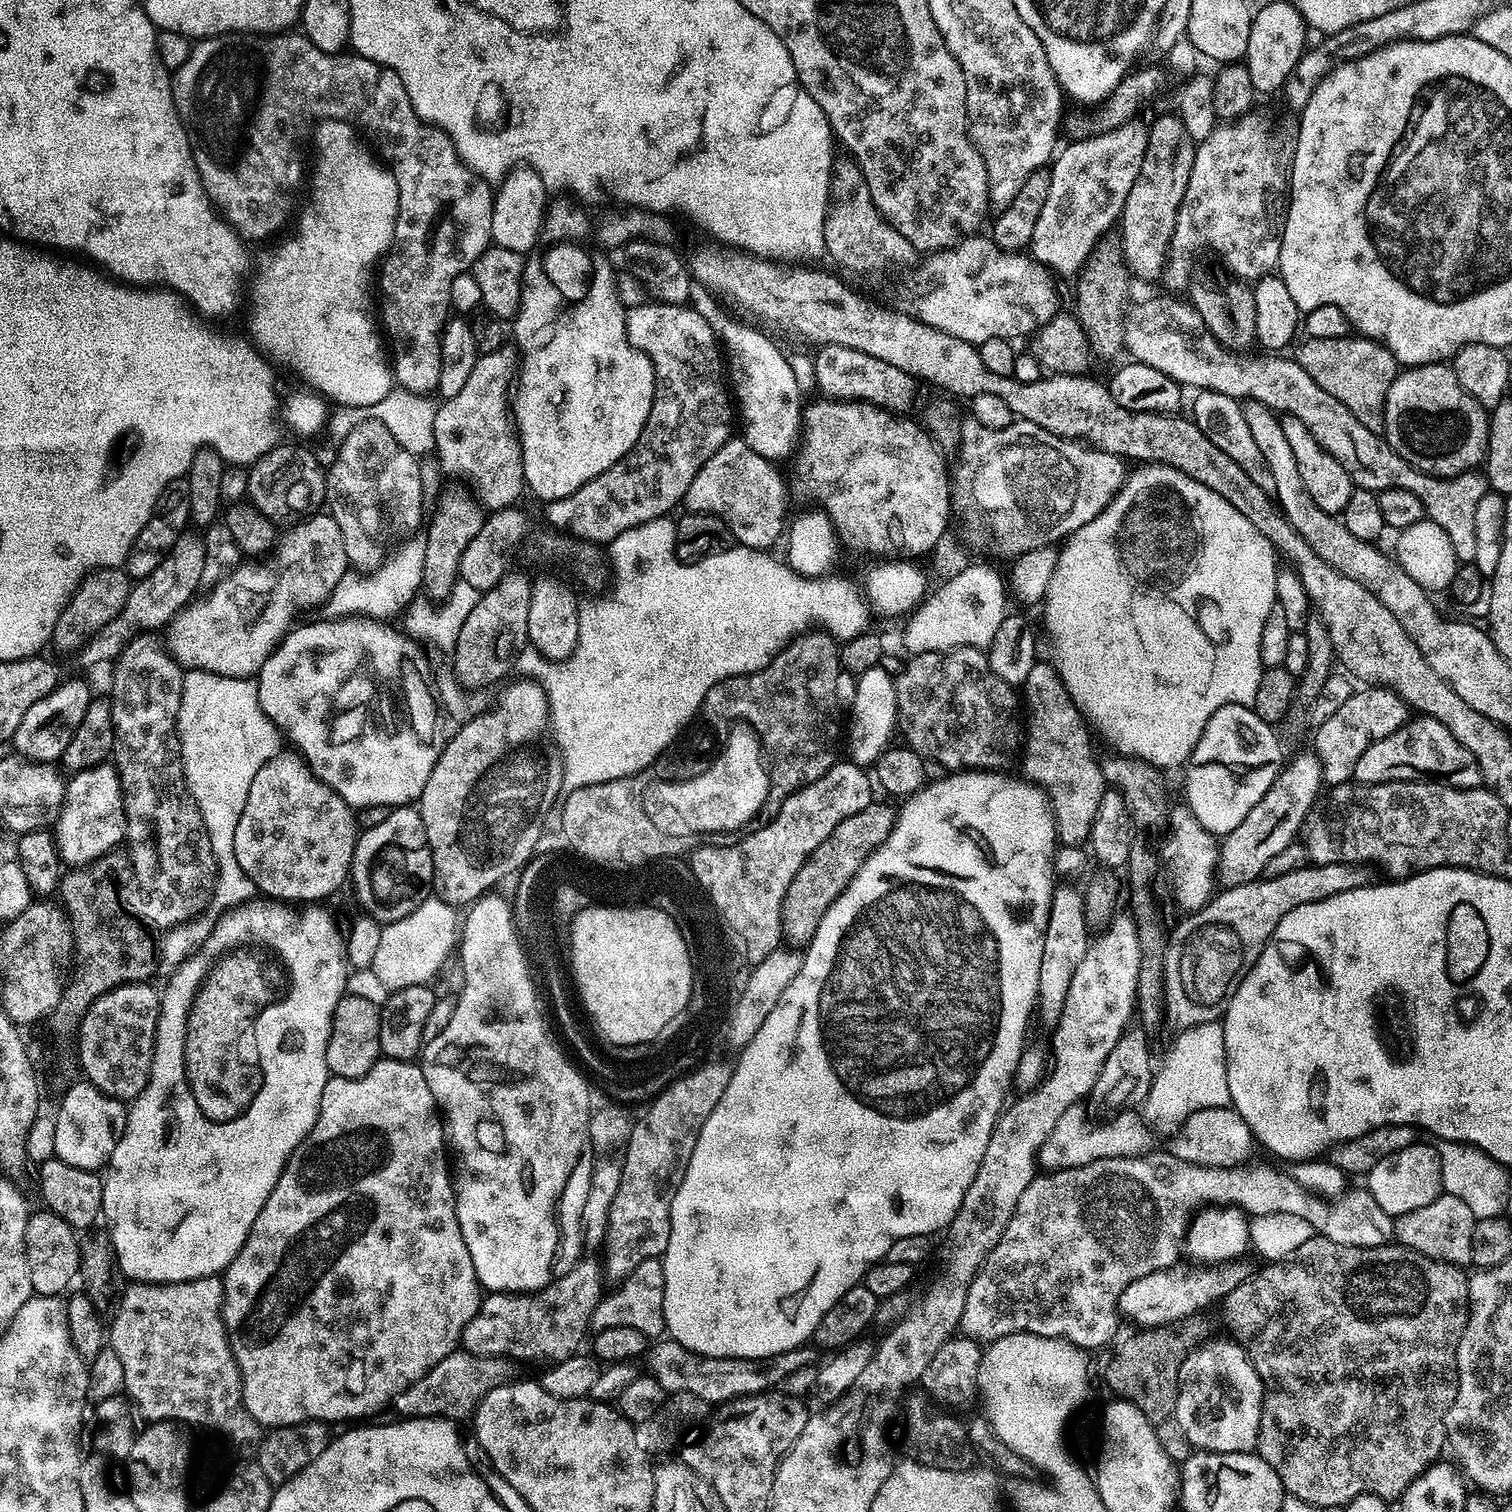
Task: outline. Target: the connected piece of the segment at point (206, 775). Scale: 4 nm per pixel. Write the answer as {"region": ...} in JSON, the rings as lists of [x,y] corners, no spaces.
{"region":[[[188,670],[185,671],[182,686],[178,735],[184,777],[202,814],[202,822],[214,850],[219,891],[232,896],[243,890],[246,880],[244,871],[238,866],[238,858],[234,858],[234,830],[238,830],[238,818],[242,818],[242,810],[246,807],[246,794],[250,794],[250,782],[254,782],[254,774],[258,774],[258,770],[262,770],[262,766],[266,766],[270,758],[279,756],[282,751],[282,734],[266,718],[258,702],[255,679]]]}

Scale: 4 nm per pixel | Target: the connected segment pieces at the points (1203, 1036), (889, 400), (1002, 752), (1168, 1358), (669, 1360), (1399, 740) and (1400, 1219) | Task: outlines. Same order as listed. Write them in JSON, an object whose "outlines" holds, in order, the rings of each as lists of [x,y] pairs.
{"outlines":[[[[1211,1020],[1205,1024],[1199,1024],[1193,1028],[1185,1028],[1177,1031],[1176,1041],[1168,1048],[1164,1061],[1159,1061],[1152,1077],[1152,1085],[1146,1094],[1142,1105],[1144,1121],[1153,1133],[1172,1132],[1176,1134],[1183,1129],[1184,1123],[1190,1114],[1198,1114],[1194,1108],[1194,1098],[1200,1098],[1200,1082],[1226,1082],[1226,1042],[1224,1041],[1223,1023]]],[[[826,344],[819,349],[812,372],[816,375],[819,395],[833,401],[858,400],[861,404],[872,404],[875,408],[885,408],[887,412],[907,413],[908,407],[916,400],[917,381],[908,376],[898,366],[882,362],[862,350],[850,350],[846,346]]],[[[952,648],[949,652],[927,652],[921,656],[912,656],[909,664],[895,677],[897,692],[897,714],[899,716],[898,732],[904,735],[903,743],[912,748],[919,756],[929,761],[937,760],[944,770],[983,770],[985,772],[1000,772],[1008,770],[1008,767],[1017,759],[1022,748],[1022,700],[1017,689],[1013,685],[1002,682],[998,674],[990,666],[987,655],[978,648]]],[[[1172,1326],[1162,1328],[1146,1328],[1137,1331],[1137,1336],[1132,1336],[1116,1352],[1116,1357],[1104,1368],[1104,1380],[1112,1392],[1121,1396],[1121,1401],[1138,1406],[1142,1414],[1151,1420],[1153,1425],[1160,1426],[1164,1419],[1171,1417],[1176,1410],[1176,1389],[1180,1379],[1180,1336],[1177,1329]]],[[[671,1338],[661,1339],[650,1348],[652,1358],[651,1375],[656,1377],[665,1393],[685,1392],[694,1394],[697,1401],[708,1404],[724,1404],[744,1399],[745,1396],[756,1396],[760,1392],[779,1389],[784,1380],[796,1370],[813,1363],[811,1347],[805,1346],[774,1354],[770,1358],[714,1358],[703,1356]]],[[[1423,714],[1394,730],[1394,734],[1375,740],[1366,754],[1358,758],[1352,774],[1358,784],[1385,784],[1395,780],[1435,782],[1455,788],[1479,788],[1484,784],[1478,758],[1474,758],[1442,722]]],[[[1442,1194],[1434,1198],[1430,1206],[1421,1206],[1418,1210],[1410,1210],[1410,1214],[1395,1217],[1395,1239],[1403,1247],[1412,1248],[1431,1260],[1444,1260],[1447,1264],[1468,1266],[1472,1264],[1470,1246],[1474,1242],[1476,1221],[1476,1216],[1470,1214],[1470,1206],[1466,1206],[1462,1198]]]]}

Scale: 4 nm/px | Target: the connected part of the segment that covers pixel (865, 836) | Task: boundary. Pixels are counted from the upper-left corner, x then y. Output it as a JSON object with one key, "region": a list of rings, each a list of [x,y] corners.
{"region":[[[873,802],[858,814],[850,814],[850,818],[842,818],[838,826],[830,833],[830,838],[802,862],[802,870],[794,874],[794,882],[790,882],[790,890],[786,890],[784,899],[783,926],[784,940],[794,946],[807,945],[814,938],[818,930],[818,922],[822,922],[822,914],[839,898],[842,890],[862,870],[862,866],[895,827],[898,817],[897,809],[892,809],[888,804]]]}

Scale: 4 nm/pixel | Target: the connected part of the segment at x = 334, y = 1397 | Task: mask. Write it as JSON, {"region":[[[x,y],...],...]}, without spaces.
{"region":[[[381,1058],[376,1061],[373,1068],[366,1070],[366,1074],[362,1074],[362,1078],[332,1076],[326,1082],[326,1090],[322,1090],[322,1102],[318,1110],[318,1118],[314,1122],[310,1134],[306,1134],[306,1138],[290,1154],[274,1190],[270,1190],[270,1198],[266,1198],[266,1206],[262,1206],[262,1214],[258,1214],[258,1218],[254,1218],[254,1226],[250,1226],[250,1234],[242,1248],[238,1250],[238,1254],[224,1269],[222,1279],[224,1282],[224,1325],[228,1331],[228,1341],[232,1347],[232,1353],[238,1362],[238,1370],[244,1387],[244,1405],[246,1410],[250,1410],[253,1418],[268,1430],[310,1422],[311,1420],[325,1422],[333,1422],[332,1420],[363,1421],[360,1420],[363,1416],[372,1416],[375,1412],[382,1411],[387,1404],[389,1407],[402,1390],[406,1390],[414,1382],[418,1382],[418,1378],[422,1378],[431,1368],[438,1366],[438,1362],[442,1362],[442,1358],[446,1358],[452,1352],[457,1351],[466,1322],[470,1322],[470,1318],[474,1318],[474,1314],[480,1309],[482,1289],[480,1280],[476,1277],[474,1262],[470,1258],[470,1250],[466,1250],[466,1238],[462,1238],[462,1230],[458,1226],[454,1176],[450,1171],[450,1156],[446,1151],[446,1125],[434,1094],[430,1094],[430,1086],[426,1086],[426,1074],[420,1069],[419,1063],[410,1060]]]}

